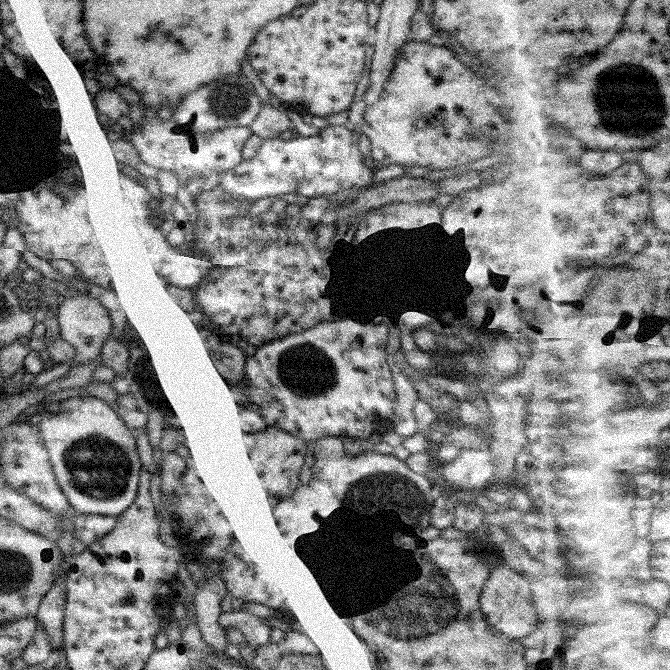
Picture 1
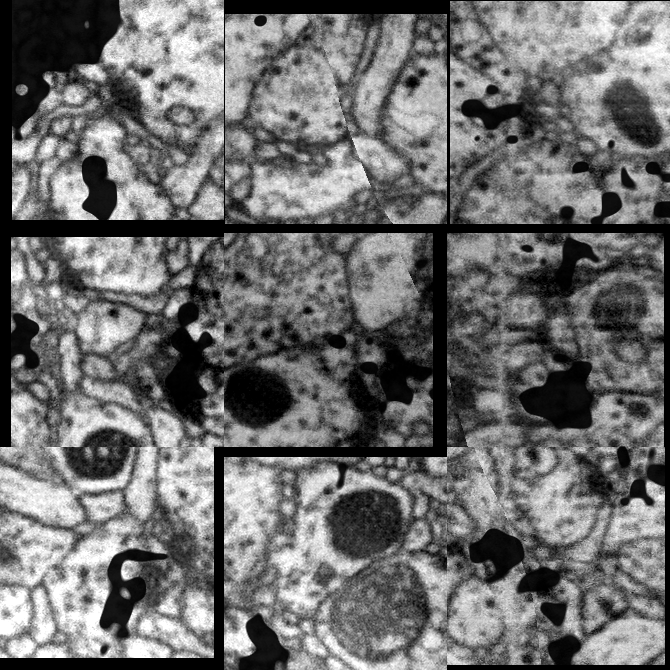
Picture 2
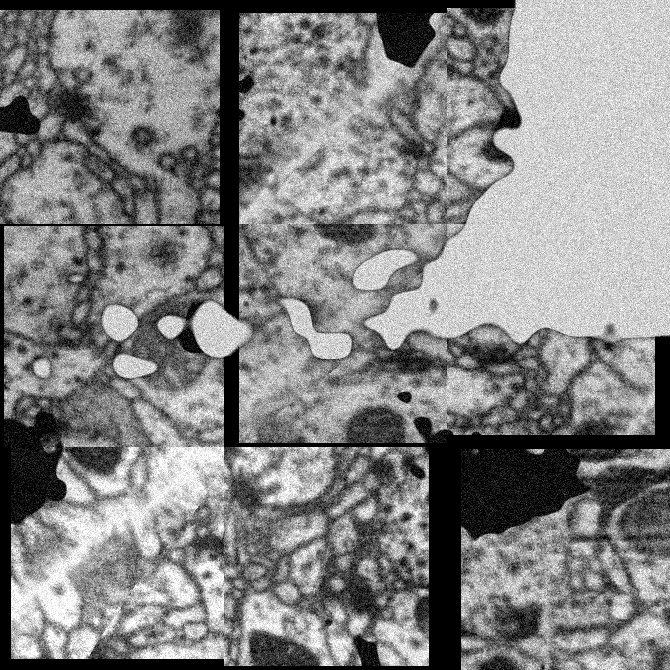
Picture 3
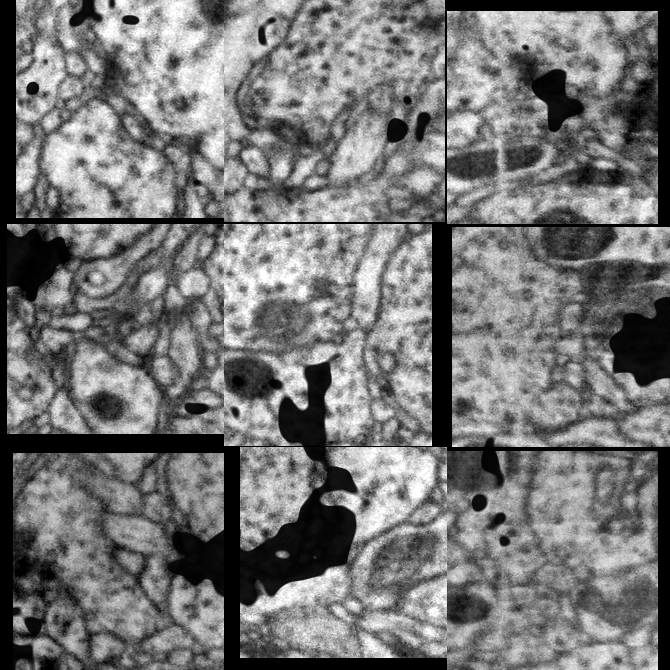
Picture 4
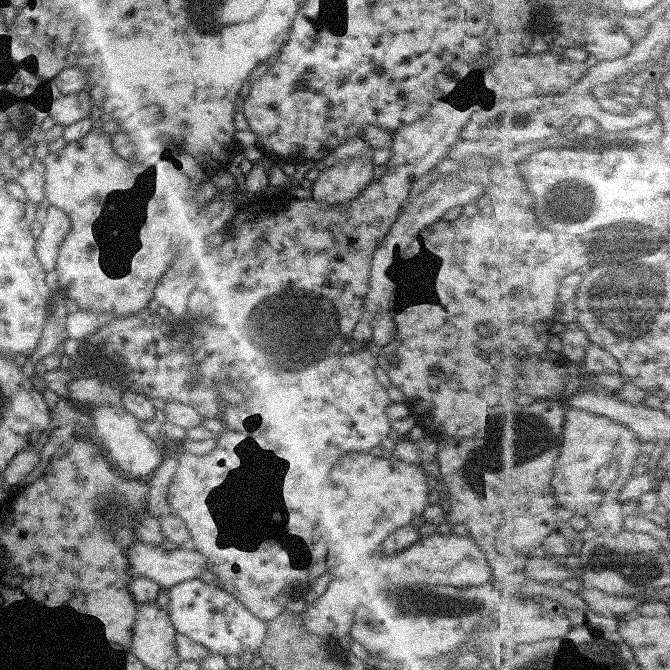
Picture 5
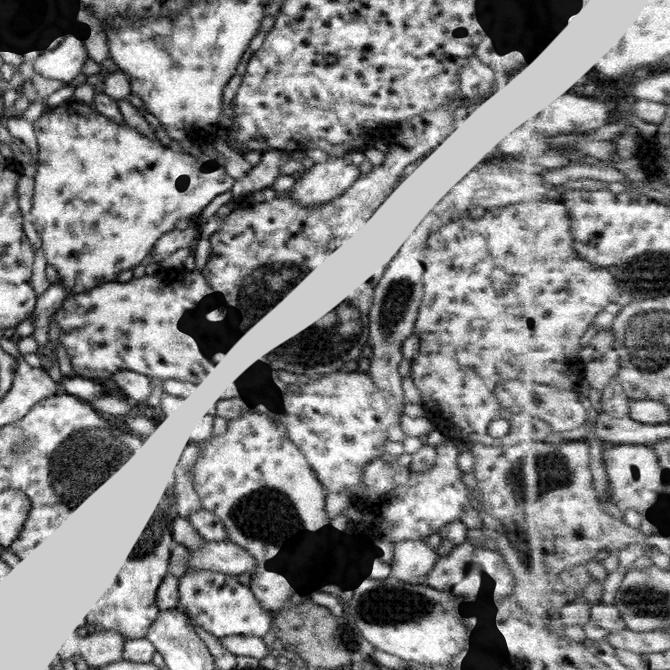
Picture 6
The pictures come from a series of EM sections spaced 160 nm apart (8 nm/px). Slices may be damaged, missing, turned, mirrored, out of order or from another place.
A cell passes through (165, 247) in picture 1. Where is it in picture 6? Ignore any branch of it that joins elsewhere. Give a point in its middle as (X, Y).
(103, 196)

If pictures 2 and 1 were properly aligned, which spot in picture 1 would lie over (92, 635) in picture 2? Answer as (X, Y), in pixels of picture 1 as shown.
(102, 651)

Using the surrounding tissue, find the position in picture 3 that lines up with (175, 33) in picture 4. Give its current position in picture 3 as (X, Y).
(137, 67)

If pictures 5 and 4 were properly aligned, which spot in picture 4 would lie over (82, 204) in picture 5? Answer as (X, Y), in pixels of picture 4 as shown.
(91, 175)

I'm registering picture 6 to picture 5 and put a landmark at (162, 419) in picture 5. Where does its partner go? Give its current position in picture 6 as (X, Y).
(144, 385)

